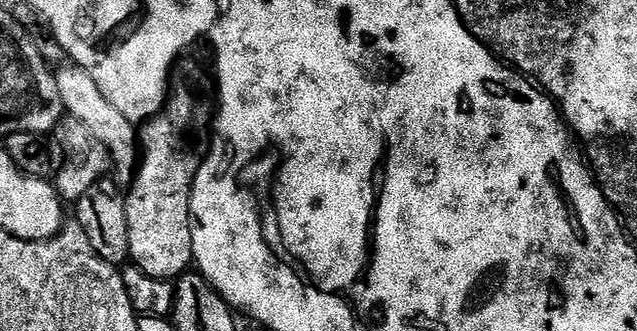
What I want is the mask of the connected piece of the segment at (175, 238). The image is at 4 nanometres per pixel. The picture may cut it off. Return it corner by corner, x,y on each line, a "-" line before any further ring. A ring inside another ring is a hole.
197,63
176,64
171,76
169,94
165,100
165,110
139,131
139,166
133,176
129,195
124,196
127,209
127,229
129,230
129,257
143,273
156,279
176,280
186,274
193,263
193,217
190,215
193,182
205,162
211,146
211,123
209,127
209,103
200,99
193,91
205,91
209,83
205,71

